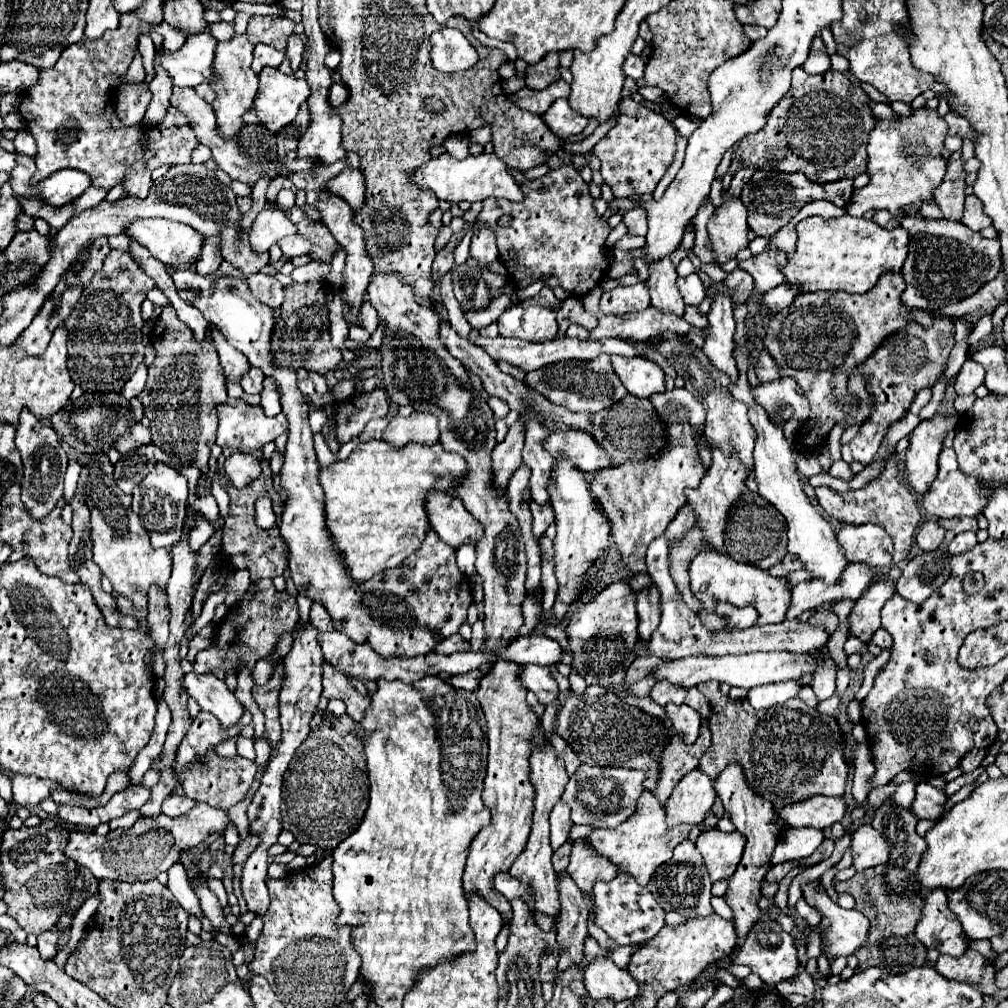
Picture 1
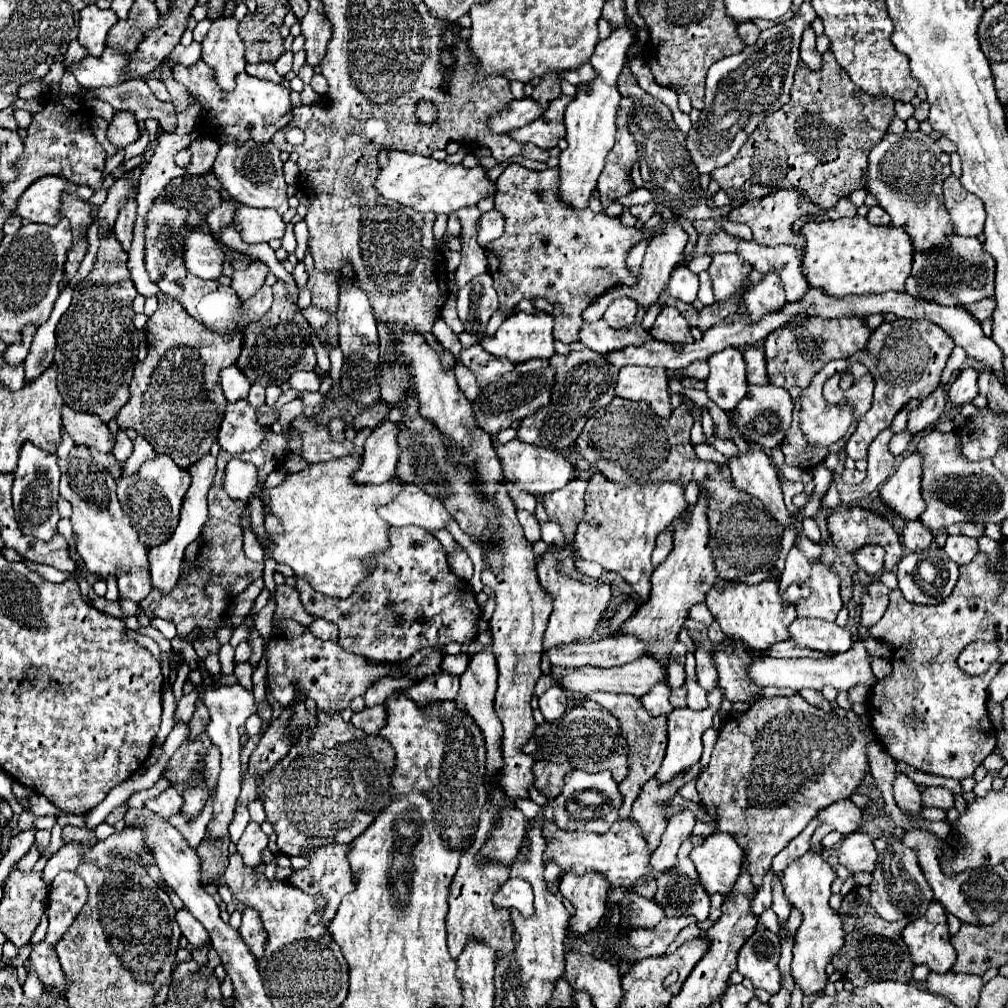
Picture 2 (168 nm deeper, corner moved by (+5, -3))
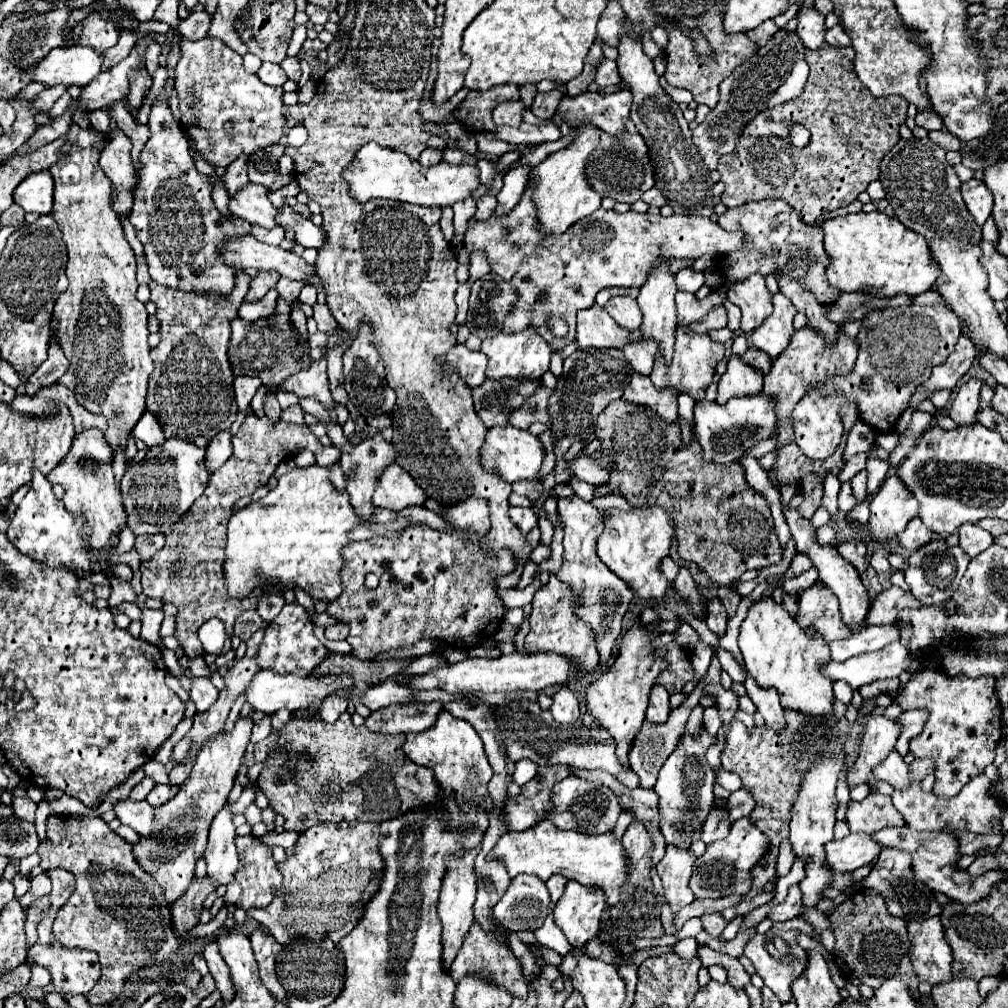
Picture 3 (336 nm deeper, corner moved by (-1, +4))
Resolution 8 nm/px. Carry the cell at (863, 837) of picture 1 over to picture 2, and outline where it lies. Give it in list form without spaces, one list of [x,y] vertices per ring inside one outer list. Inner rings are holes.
[[[852,833],[842,839],[838,849],[838,863],[852,875],[858,871],[872,871],[876,865],[876,849],[868,833]]]

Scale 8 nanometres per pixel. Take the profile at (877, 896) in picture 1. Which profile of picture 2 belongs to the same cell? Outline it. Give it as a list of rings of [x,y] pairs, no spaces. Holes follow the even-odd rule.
[[[854,887],[842,899],[842,907],[838,915],[844,923],[844,947],[832,957],[832,965],[836,971],[842,973],[854,987],[864,987],[870,981],[900,981],[908,983],[912,979],[912,959],[908,947],[902,941],[902,929],[908,925],[908,919],[890,923],[878,917],[878,913],[868,905],[870,889],[868,887]]]

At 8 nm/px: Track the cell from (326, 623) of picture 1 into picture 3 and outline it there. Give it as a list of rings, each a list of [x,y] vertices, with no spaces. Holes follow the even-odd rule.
[[[340,622],[338,624],[332,624],[332,626],[326,626],[324,634],[330,640],[344,640],[348,636],[348,626],[346,624],[340,624]]]

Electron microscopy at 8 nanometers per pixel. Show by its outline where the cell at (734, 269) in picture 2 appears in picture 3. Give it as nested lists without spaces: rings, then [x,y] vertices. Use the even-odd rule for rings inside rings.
[[[752,274],[742,282],[734,282],[726,292],[728,300],[742,310],[742,332],[752,332],[772,312],[772,294],[764,284],[762,274]]]

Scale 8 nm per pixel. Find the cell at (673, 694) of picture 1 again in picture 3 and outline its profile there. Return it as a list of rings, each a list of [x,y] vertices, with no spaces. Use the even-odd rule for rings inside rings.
[[[654,686],[650,690],[650,704],[648,704],[648,710],[646,710],[646,720],[654,722],[654,724],[660,724],[660,722],[666,722],[668,714],[670,714],[670,694],[666,692],[664,686]]]

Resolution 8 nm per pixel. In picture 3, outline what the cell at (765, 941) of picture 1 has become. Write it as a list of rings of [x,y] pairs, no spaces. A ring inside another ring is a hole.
[[[770,928],[766,934],[756,934],[746,946],[744,956],[754,964],[756,974],[764,980],[764,984],[778,996],[780,1002],[788,1002],[792,998],[790,984],[794,978],[800,976],[800,972],[806,966],[806,950],[802,950],[796,944],[796,932],[784,932],[778,928]]]

